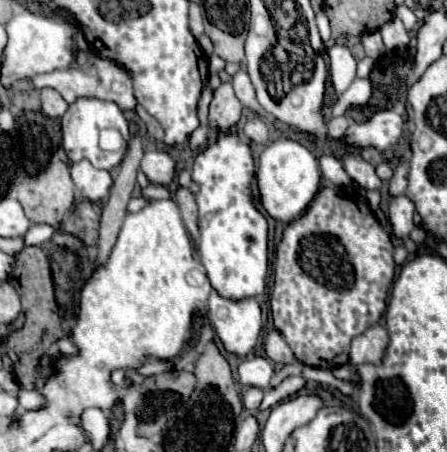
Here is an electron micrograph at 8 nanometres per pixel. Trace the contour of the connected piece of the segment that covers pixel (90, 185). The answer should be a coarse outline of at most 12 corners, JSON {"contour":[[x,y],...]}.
{"contour":[[90,161],[70,167],[72,181],[90,201],[104,201],[112,187],[108,171]]}

